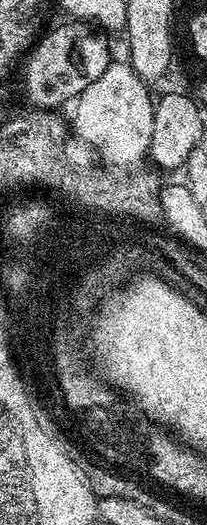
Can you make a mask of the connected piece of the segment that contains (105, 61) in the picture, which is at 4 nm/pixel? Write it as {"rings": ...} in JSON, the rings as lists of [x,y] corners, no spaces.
{"rings":[[[84,23],[68,24],[72,25],[64,25],[53,33],[45,32],[23,62],[24,93],[33,110],[56,111],[62,107],[59,105],[75,102],[80,93],[108,69],[110,58],[105,34]]]}

